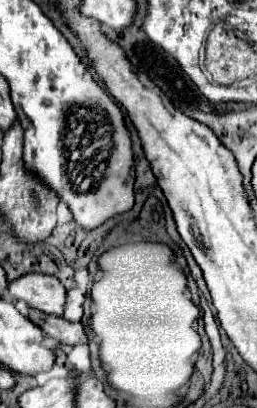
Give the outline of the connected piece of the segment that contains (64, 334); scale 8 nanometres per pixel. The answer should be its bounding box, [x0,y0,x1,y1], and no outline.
[28,308,88,346]

